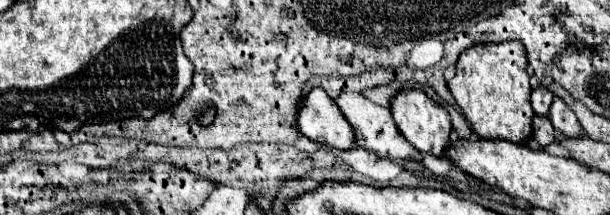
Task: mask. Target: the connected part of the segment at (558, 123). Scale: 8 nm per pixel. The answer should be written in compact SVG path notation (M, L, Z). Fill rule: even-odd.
M555 99L553 105L551 105L551 115L549 115L553 127L563 133L565 137L583 137L583 131L581 131L581 125L577 123L577 117L573 115L573 111L569 111L569 107L561 101L561 99Z

